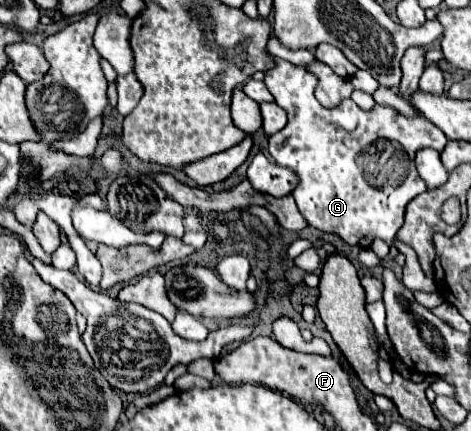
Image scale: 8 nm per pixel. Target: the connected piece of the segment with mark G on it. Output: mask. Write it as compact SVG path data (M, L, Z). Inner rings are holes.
M277 56L273 58L273 64L273 68L265 70L263 82L273 94L275 102L287 110L289 120L283 130L269 136L269 152L279 166L285 166L297 174L299 184L293 188L291 196L295 198L301 214L313 228L321 232L333 232L345 242L361 248L369 248L375 238L391 244L403 224L405 206L411 202L411 198L427 190L425 182L415 170L415 152L419 148L443 150L447 144L447 136L423 116L405 118L397 114L397 110L387 106L375 106L373 110L365 112L349 98L333 110L323 108L315 98L315 74Z

